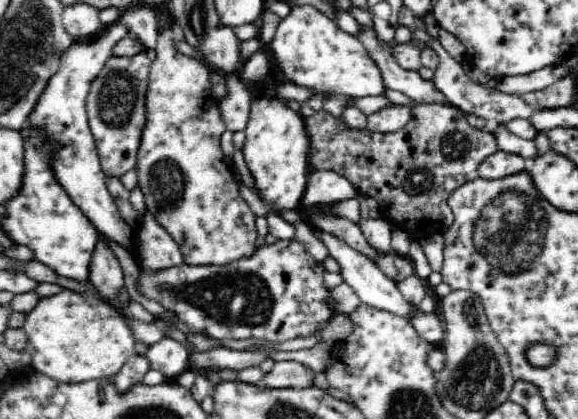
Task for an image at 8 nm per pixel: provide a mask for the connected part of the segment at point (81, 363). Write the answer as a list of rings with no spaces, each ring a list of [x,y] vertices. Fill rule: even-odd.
[[[65,290],[41,298],[27,313],[23,328],[28,337],[26,351],[32,357],[30,366],[66,384],[113,377],[136,354],[137,341],[124,316],[95,294]]]

